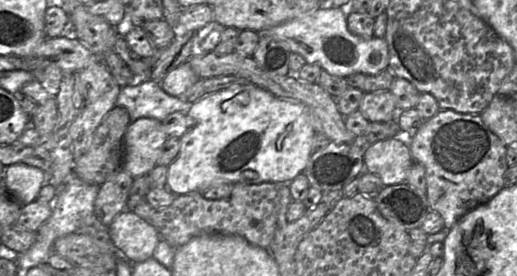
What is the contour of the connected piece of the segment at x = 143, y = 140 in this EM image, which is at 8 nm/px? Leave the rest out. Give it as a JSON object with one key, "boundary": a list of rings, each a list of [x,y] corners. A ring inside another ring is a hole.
{"boundary":[[[154,118],[131,121],[124,136],[123,169],[133,178],[148,175],[168,137],[162,123]]]}

